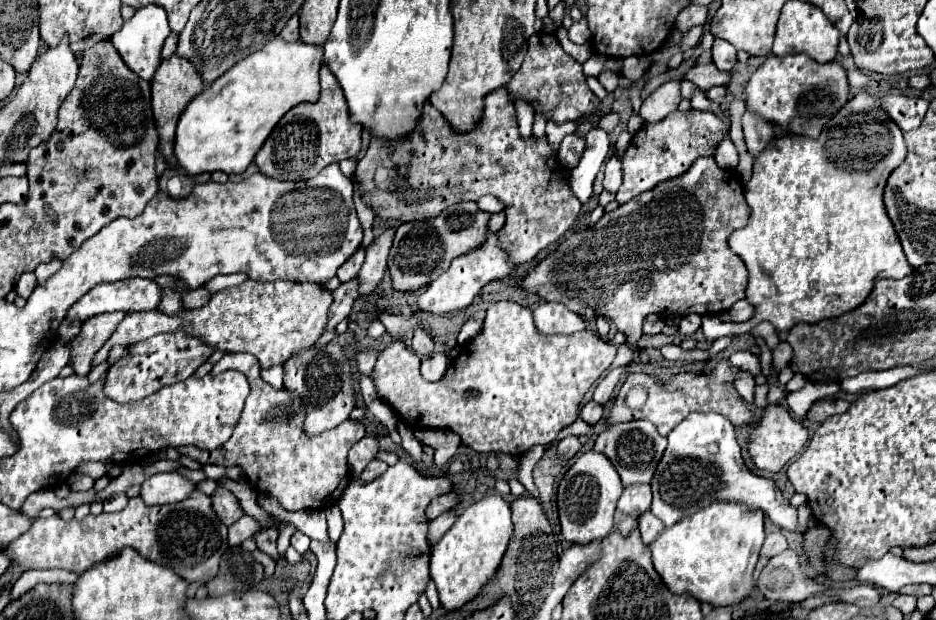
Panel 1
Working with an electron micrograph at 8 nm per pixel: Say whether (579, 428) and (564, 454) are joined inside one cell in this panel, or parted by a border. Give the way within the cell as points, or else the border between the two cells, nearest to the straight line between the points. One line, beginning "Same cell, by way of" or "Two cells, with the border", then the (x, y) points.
Two cells, with the border (556, 445), (558, 445), (562, 440), (564, 440), (564, 438), (567, 438), (568, 436), (578, 437)

